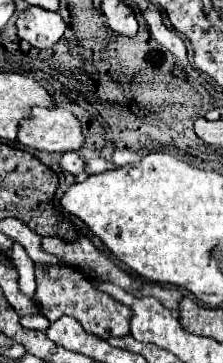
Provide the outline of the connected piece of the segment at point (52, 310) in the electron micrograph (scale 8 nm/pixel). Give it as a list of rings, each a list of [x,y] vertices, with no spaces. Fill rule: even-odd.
[[[36,263],[36,283],[38,289],[34,293],[34,303],[38,303],[42,315],[48,321],[54,321],[62,315],[70,315],[80,321],[80,325],[88,331],[94,333],[100,339],[110,339],[110,337],[124,337],[130,333],[130,317],[132,309],[118,303],[112,295],[100,291],[86,279],[78,269],[68,267],[68,265],[42,265]]]

